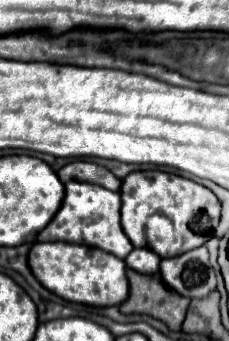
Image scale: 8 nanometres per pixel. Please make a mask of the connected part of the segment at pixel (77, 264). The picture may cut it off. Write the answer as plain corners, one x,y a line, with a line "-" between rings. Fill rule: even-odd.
36,242
30,248
28,264
38,282
54,292
56,296
88,304
88,306
116,306
128,296
128,280
126,280
126,264
124,260
100,250
90,248
86,244
70,244
70,242

